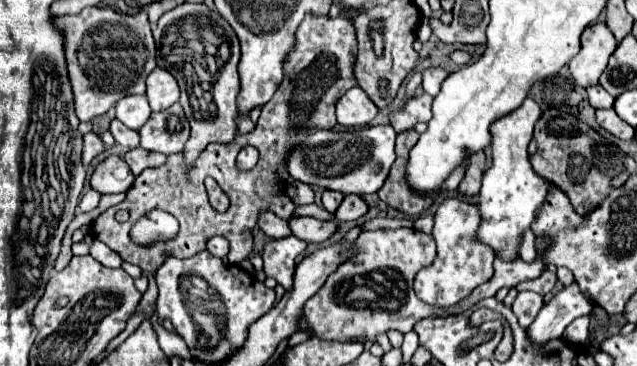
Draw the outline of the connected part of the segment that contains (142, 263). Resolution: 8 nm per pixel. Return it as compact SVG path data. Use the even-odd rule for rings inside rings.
M305 16L295 32L295 46L289 50L283 66L283 82L279 84L271 102L267 102L261 110L259 122L253 132L235 136L235 142L229 144L209 144L193 166L187 166L183 152L171 154L167 162L159 168L147 168L139 178L135 178L133 186L127 192L127 198L105 210L93 224L93 236L105 242L111 250L119 252L125 262L139 266L143 272L155 272L163 262L165 254L177 258L189 258L205 248L205 242L211 236L225 236L231 244L229 262L237 264L249 258L253 250L251 230L257 224L259 210L273 210L279 218L289 220L299 206L313 204L315 194L311 186L305 182L293 182L293 190L289 192L289 174L283 170L283 158L287 158L287 146L299 146L307 134L315 134L315 130L333 130L335 122L335 102L347 88L355 86L353 64L357 58L357 40L353 24L347 16L327 18L327 16ZM243 146L255 146L259 150L259 162L253 170L241 172L235 166L235 156ZM213 176L219 188L229 196L231 204L227 212L217 212L209 204L207 190L203 180ZM127 208L131 212L127 222L117 222L115 212ZM151 210L165 210L173 214L179 222L179 232L171 240L155 240L147 246L139 246L131 240L131 226L143 218Z

